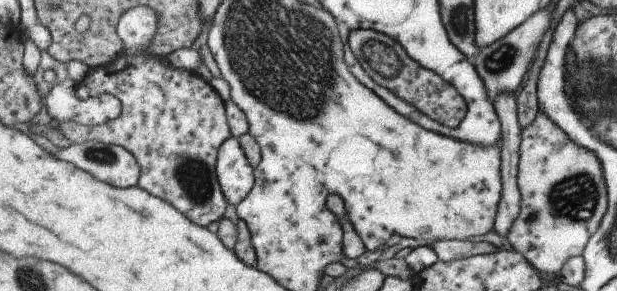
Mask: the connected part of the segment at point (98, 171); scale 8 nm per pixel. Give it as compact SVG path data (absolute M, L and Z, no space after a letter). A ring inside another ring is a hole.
M100 141L73 143L55 155L106 183L122 188L139 186L141 164L134 153L120 145Z

